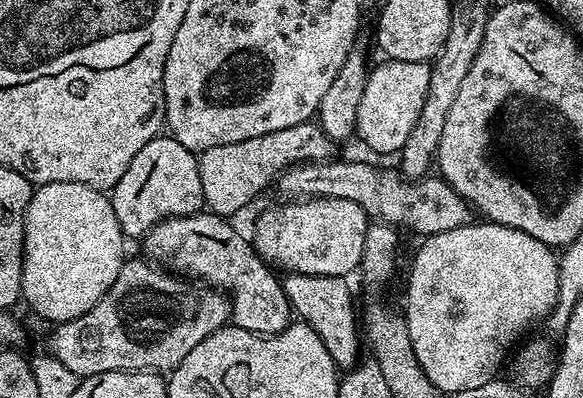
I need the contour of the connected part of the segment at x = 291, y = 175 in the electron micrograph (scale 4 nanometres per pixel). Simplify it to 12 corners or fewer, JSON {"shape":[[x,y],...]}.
{"shape":[[364,160],[293,164],[288,200],[346,198],[421,237],[473,219],[439,175],[408,180]]}

